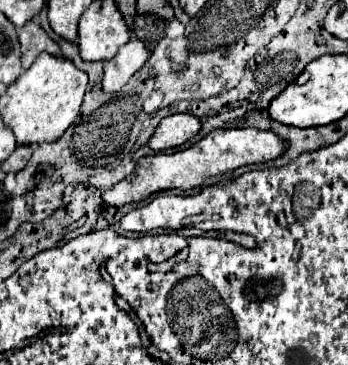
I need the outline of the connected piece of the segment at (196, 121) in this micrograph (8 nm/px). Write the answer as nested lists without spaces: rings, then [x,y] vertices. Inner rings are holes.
[[[190,113],[168,115],[160,121],[148,147],[154,151],[172,149],[172,147],[178,147],[178,145],[190,141],[198,131],[200,131],[200,117],[194,117]]]

